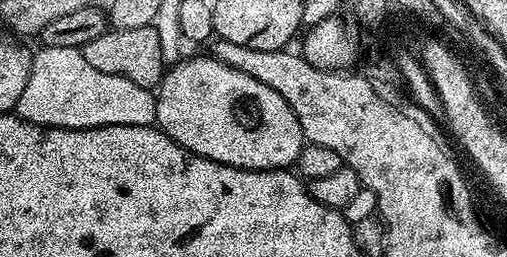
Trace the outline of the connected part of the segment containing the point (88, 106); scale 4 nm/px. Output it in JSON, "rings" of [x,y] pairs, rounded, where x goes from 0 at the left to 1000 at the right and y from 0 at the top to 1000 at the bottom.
{"rings":[[[93,175],[75,195],[65,206],[61,292],[53,307],[53,339],[45,339],[45,370],[37,370],[32,451],[71,486],[97,486],[105,502],[185,502],[205,486],[302,486],[308,475],[310,401],[304,366],[274,339],[274,323],[258,323],[258,307],[243,307],[243,292],[211,292],[189,261],[179,261],[179,245],[164,230],[158,191]]]}

